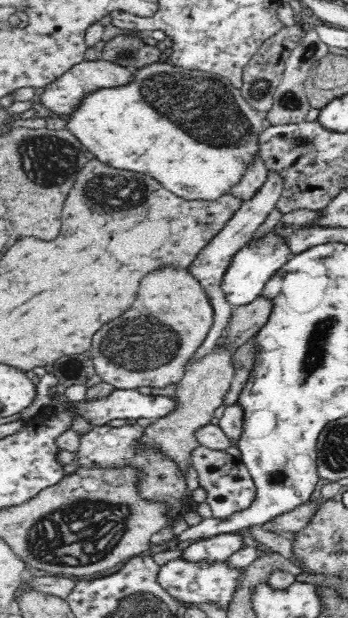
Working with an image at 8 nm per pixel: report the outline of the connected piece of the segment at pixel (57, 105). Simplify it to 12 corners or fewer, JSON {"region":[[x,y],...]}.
{"region":[[83,59],[44,86],[38,104],[69,114],[87,93],[129,83],[127,67]]}

